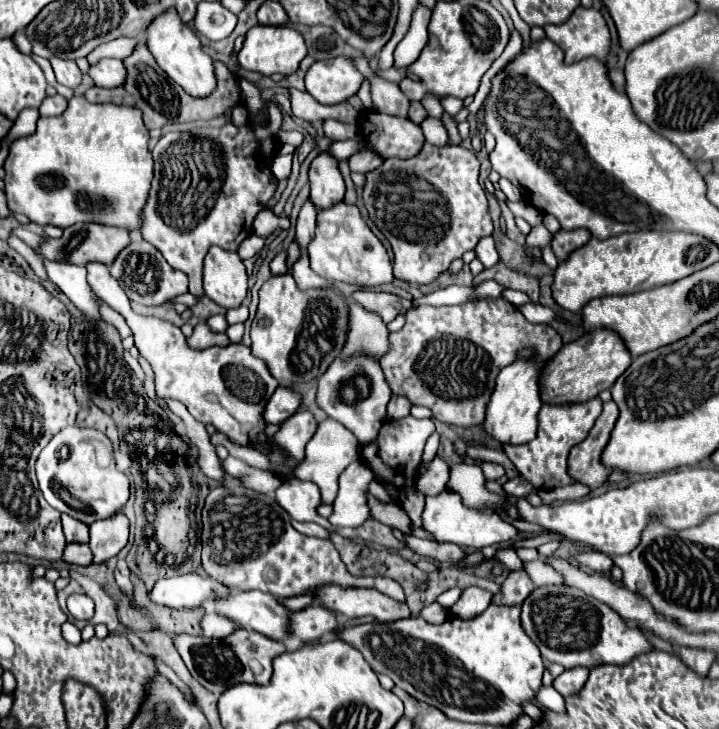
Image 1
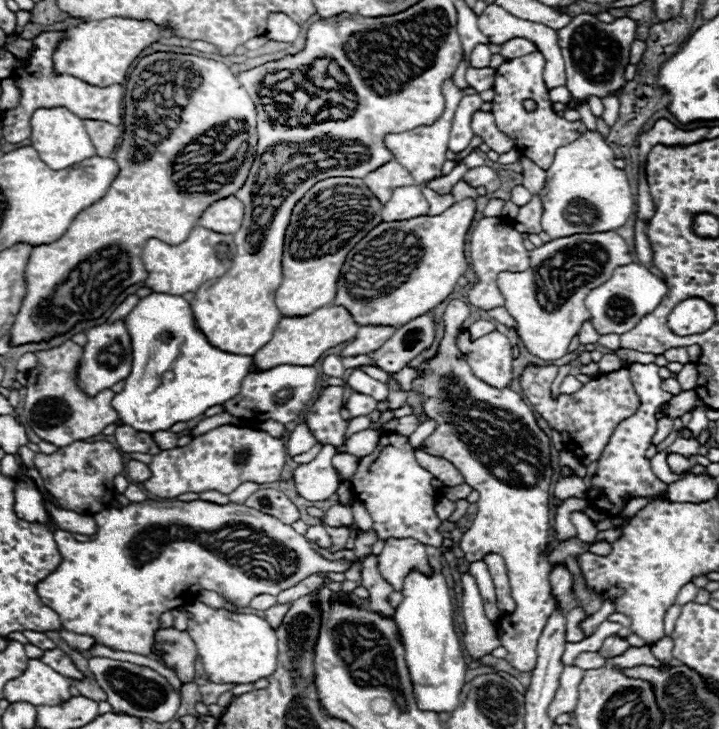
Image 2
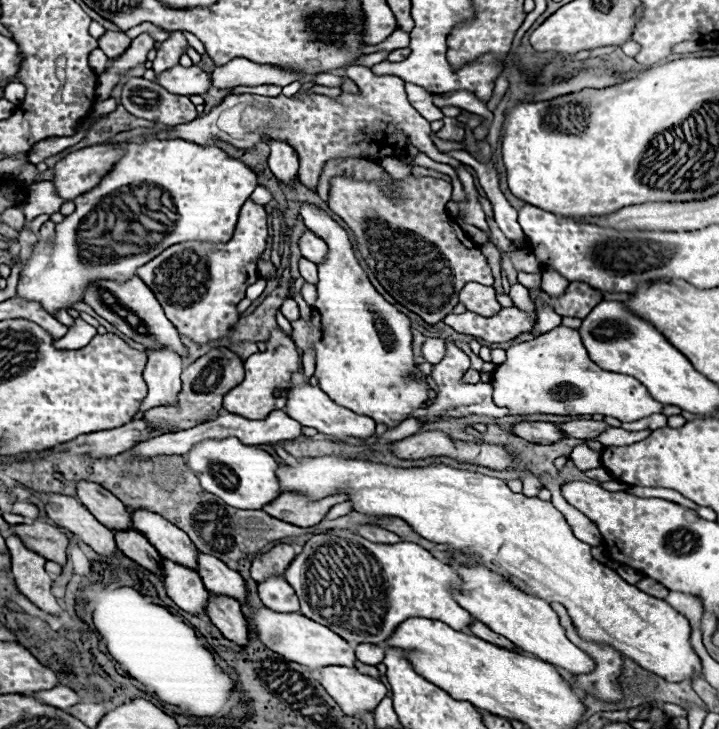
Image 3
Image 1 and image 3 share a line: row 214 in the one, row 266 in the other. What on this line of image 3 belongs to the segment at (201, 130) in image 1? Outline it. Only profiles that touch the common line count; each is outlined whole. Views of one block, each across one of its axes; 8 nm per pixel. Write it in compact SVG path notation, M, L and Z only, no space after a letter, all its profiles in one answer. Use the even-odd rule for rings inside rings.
M246 202L240 210L236 230L228 242L182 242L166 248L152 262L138 268L138 276L155 294L168 320L180 334L196 344L208 344L230 334L238 322L236 304L246 296L246 288L260 274L254 258L266 248L268 222L266 210L260 204Z

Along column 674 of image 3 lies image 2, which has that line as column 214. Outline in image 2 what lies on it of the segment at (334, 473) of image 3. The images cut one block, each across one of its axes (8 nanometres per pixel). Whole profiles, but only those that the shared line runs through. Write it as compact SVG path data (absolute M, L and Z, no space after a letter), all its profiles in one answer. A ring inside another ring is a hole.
M202 602L186 604L192 614L188 632L196 642L198 656L212 682L218 684L248 684L268 678L278 664L278 638L274 628L256 614L234 614L228 610L214 610Z

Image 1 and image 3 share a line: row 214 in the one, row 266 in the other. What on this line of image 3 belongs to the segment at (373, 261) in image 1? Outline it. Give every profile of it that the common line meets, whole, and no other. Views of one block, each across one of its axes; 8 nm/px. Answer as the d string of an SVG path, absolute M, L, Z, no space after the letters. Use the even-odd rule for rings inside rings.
M302 204L300 216L308 230L312 230L316 236L320 236L328 244L326 260L318 266L318 300L314 306L310 306L310 320L298 318L292 324L292 338L296 346L306 352L308 348L316 354L316 372L320 390L324 390L336 404L356 412L374 418L376 422L384 424L388 430L396 428L402 420L406 420L414 410L422 408L424 402L430 400L428 396L428 382L426 376L420 372L414 352L412 352L412 330L410 320L402 312L398 312L392 304L388 304L372 286L368 280L364 268L358 264L356 254L352 250L352 242L348 238L348 232L330 216L326 216L324 210Z

